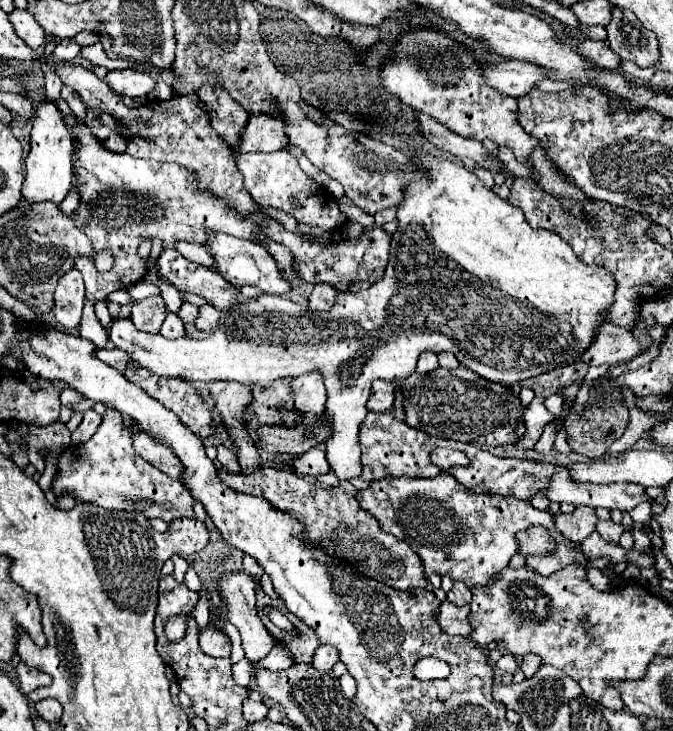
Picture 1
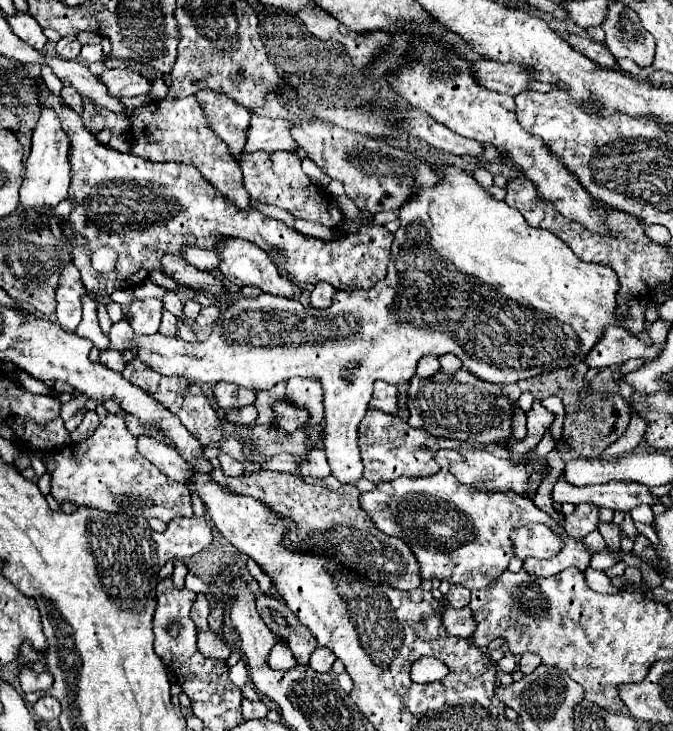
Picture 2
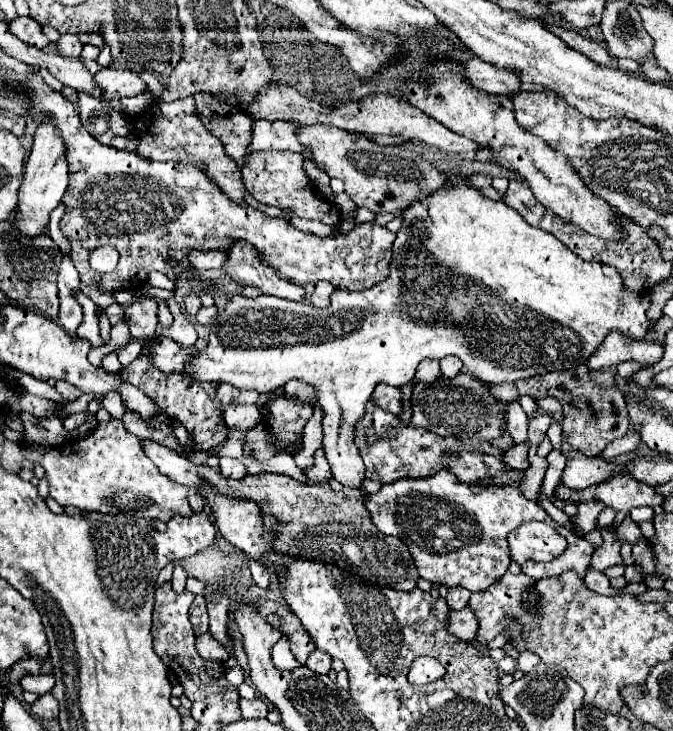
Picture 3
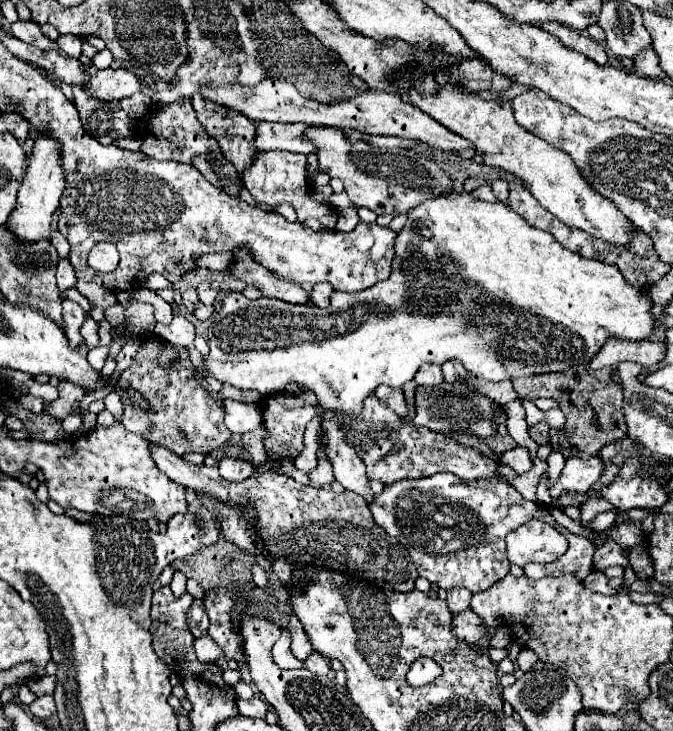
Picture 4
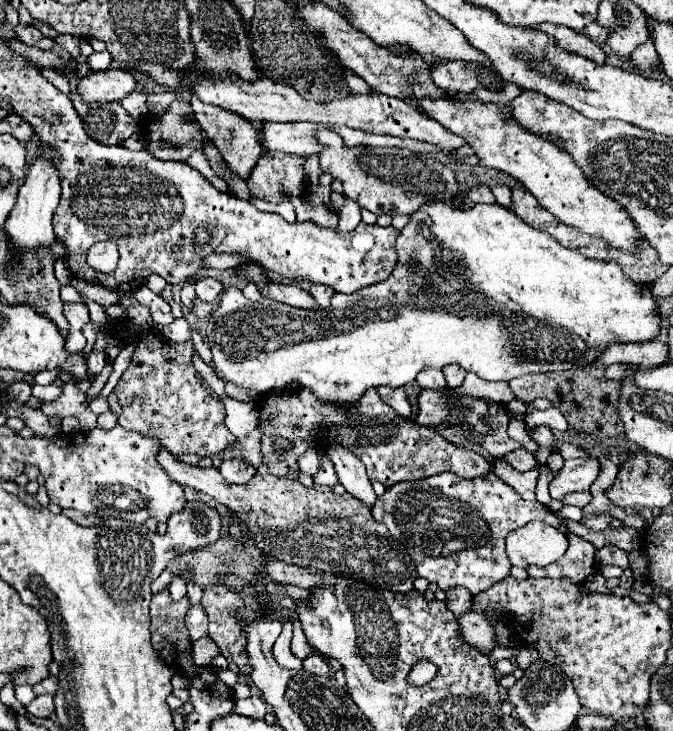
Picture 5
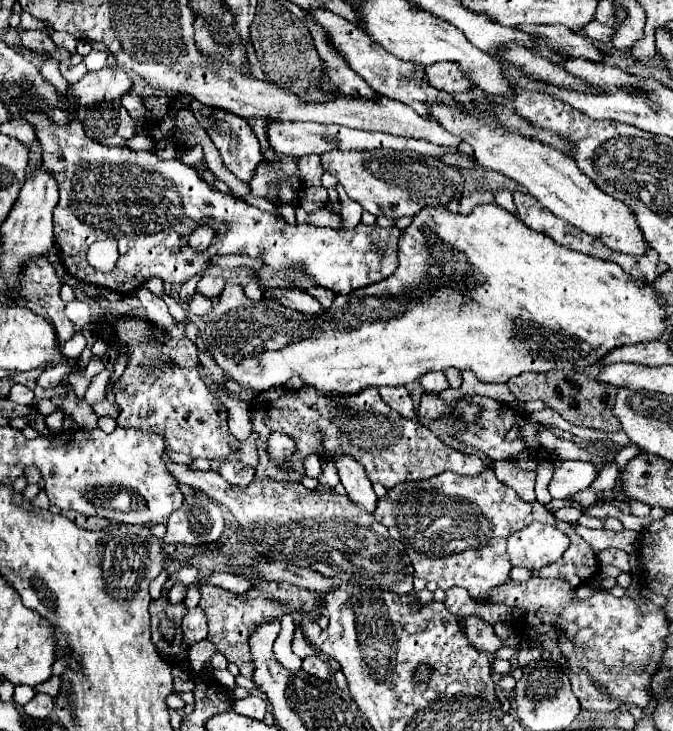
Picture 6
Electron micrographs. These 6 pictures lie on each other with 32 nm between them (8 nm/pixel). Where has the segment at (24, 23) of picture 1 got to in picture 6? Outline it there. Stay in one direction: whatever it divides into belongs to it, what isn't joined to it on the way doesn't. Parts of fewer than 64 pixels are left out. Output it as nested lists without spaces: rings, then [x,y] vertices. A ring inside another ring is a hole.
[[[20,30],[20,40],[26,48],[36,50],[36,52],[56,52],[56,48],[58,48],[52,42],[52,38],[42,34],[40,30]]]

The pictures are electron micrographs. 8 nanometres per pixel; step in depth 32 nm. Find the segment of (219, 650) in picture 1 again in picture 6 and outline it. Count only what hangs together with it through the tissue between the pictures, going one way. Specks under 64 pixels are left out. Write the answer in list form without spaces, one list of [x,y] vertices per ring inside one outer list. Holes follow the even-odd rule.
[[[200,640],[198,644],[194,644],[192,648],[190,648],[190,666],[192,666],[192,670],[196,672],[196,670],[200,670],[200,666],[206,666],[206,664],[210,664],[210,658],[216,654],[216,646],[210,642],[210,640]]]

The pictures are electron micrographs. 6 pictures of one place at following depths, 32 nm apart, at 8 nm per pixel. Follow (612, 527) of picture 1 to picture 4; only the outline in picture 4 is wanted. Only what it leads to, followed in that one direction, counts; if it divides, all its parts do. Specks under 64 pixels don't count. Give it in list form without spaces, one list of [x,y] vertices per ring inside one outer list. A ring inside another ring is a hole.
[[[606,538],[604,544],[600,544],[594,552],[594,568],[604,570],[608,566],[624,566],[624,568],[628,566],[628,560],[622,554],[622,548],[612,538]]]

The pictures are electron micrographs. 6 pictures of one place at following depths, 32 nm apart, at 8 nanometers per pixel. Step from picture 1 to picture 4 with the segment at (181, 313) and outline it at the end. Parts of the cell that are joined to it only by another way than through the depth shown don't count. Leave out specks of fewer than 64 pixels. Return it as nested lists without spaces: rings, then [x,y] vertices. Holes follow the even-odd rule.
[[[188,288],[188,290],[182,294],[182,302],[184,302],[184,306],[186,306],[188,314],[194,314],[194,312],[196,312],[196,308],[198,308],[198,304],[200,304],[196,290],[194,290],[194,288]]]

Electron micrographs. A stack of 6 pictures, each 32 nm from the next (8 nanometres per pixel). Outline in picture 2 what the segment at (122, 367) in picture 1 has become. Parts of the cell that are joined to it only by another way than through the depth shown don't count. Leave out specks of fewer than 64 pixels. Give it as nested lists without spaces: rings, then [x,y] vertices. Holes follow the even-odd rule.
[[[102,350],[100,352],[100,362],[106,364],[108,368],[112,368],[112,370],[118,370],[118,372],[122,372],[126,368],[124,354],[120,350]]]

